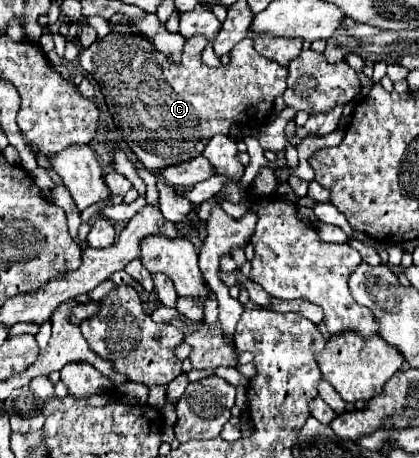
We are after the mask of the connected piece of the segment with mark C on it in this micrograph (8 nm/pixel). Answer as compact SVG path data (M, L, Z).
M110 32L102 40L98 38L90 48L86 48L80 54L82 68L92 74L92 78L98 82L108 110L112 114L112 120L116 128L120 130L124 142L128 148L138 156L138 160L148 168L150 172L156 172L160 168L166 168L170 164L180 164L186 160L192 160L194 156L200 156L206 148L208 140L214 134L228 134L230 126L250 126L256 128L266 122L266 118L274 112L274 98L282 96L286 90L286 78L288 68L274 64L272 60L266 60L264 56L258 56L252 48L252 40L244 38L232 48L232 58L224 66L208 68L202 62L202 50L206 47L207 40L202 36L188 38L182 48L182 60L172 62L168 56L158 52L146 38L136 34L124 34L124 32Z

